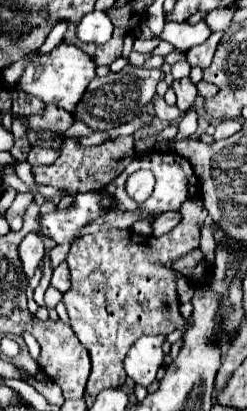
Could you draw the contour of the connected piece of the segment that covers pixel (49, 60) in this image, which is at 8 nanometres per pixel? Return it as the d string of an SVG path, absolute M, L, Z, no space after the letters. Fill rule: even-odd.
M65 41L59 43L51 53L39 53L39 49L35 49L25 57L27 57L27 65L23 69L23 75L19 77L17 89L73 113L75 103L83 97L83 91L87 89L87 83L95 77L95 69L97 69L95 61L77 45L69 45Z

